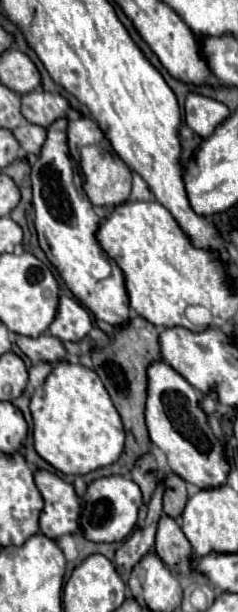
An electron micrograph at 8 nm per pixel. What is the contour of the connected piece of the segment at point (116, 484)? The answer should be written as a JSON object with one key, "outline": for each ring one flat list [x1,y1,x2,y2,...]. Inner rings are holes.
{"outline":[[107,476,93,480,83,496,83,510,79,520,85,538,91,542,123,542,137,524,137,512,141,504,141,488,131,478]]}

